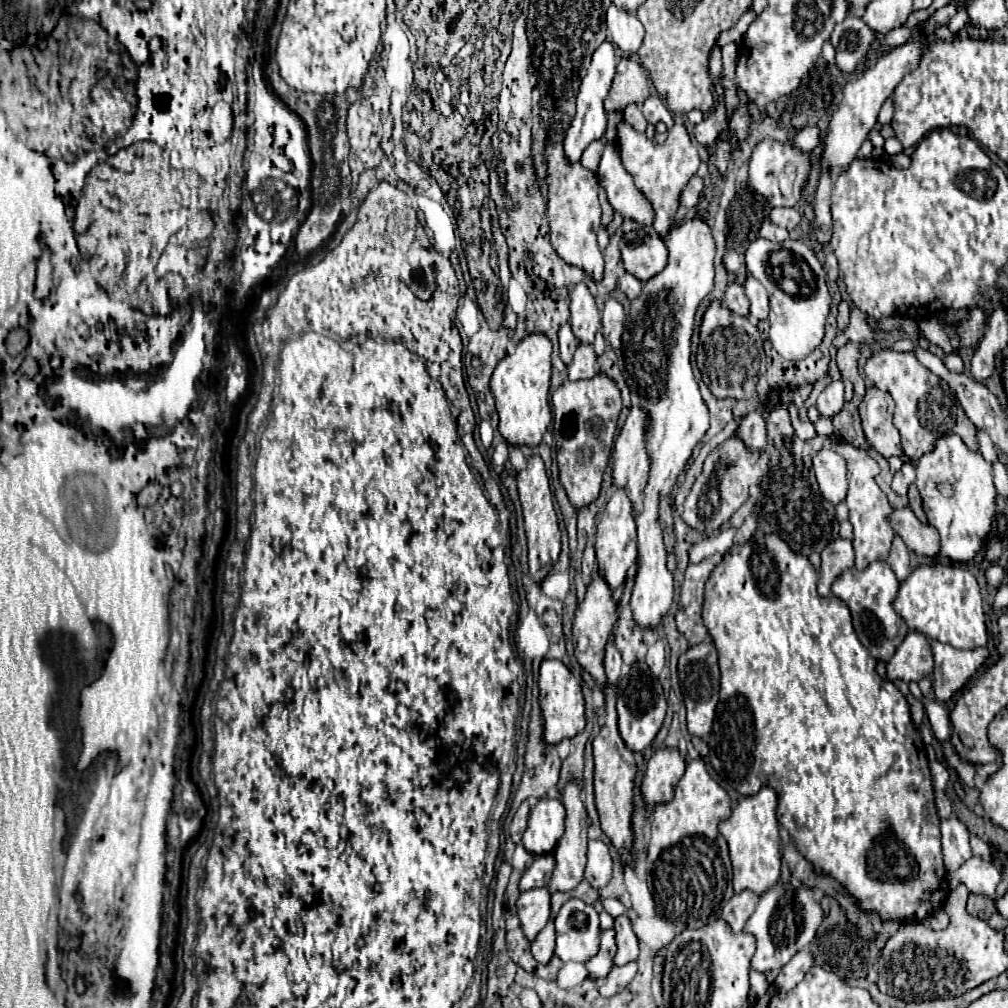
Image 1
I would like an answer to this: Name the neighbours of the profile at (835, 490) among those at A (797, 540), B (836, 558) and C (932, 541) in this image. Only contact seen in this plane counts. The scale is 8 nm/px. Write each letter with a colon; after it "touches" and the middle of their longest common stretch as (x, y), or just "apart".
A: touches (818, 485)
B: apart
C: apart

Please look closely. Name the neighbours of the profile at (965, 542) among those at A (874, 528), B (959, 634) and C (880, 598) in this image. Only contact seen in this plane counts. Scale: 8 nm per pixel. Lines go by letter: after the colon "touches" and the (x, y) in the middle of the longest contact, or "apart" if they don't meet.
A: apart
B: touches (956, 563)
C: apart

